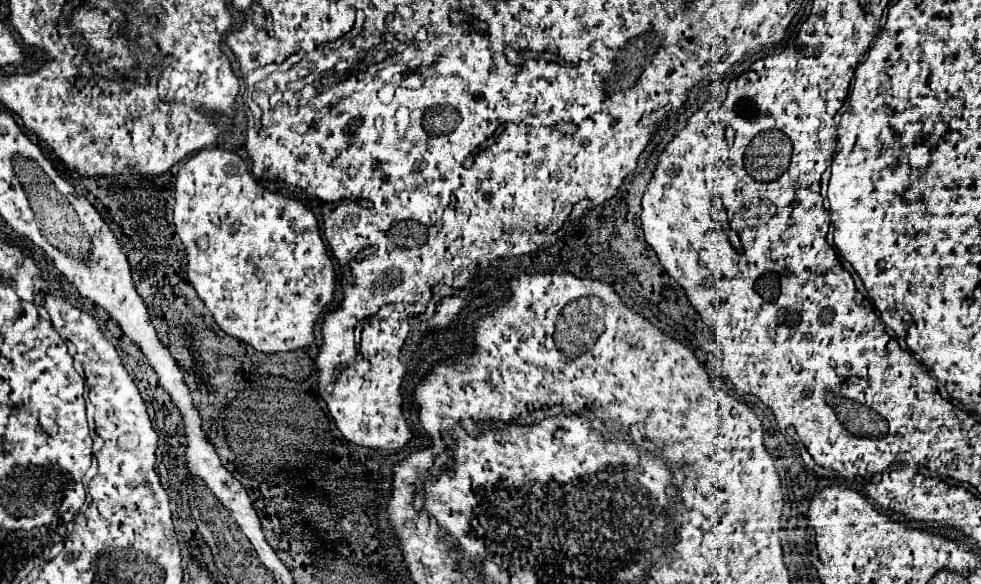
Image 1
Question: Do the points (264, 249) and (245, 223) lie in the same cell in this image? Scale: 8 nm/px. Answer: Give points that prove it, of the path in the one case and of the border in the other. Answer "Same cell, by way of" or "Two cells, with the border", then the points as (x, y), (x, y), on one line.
Same cell, by way of (261, 229)

